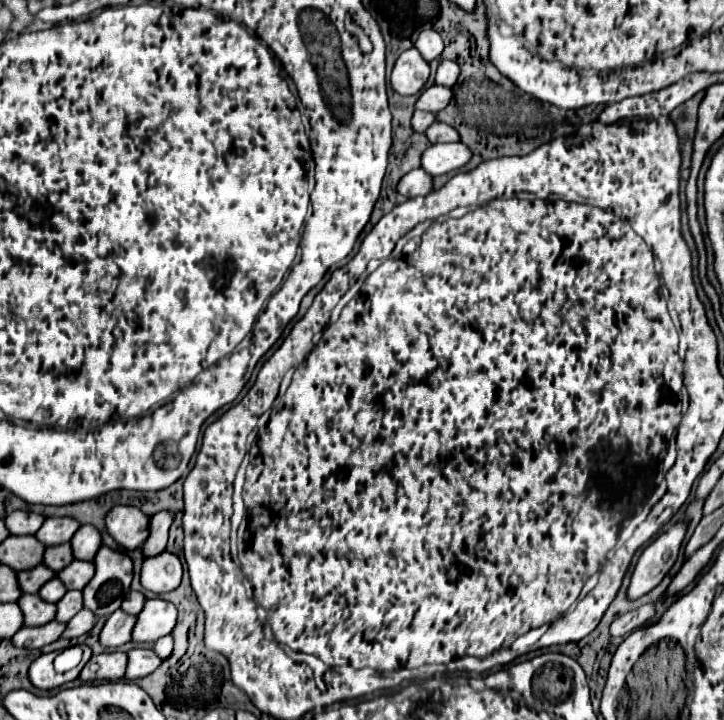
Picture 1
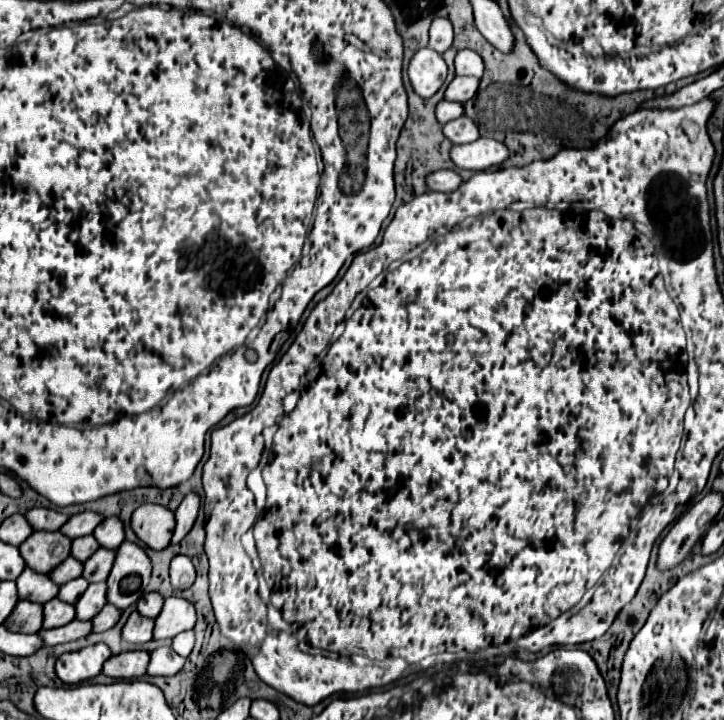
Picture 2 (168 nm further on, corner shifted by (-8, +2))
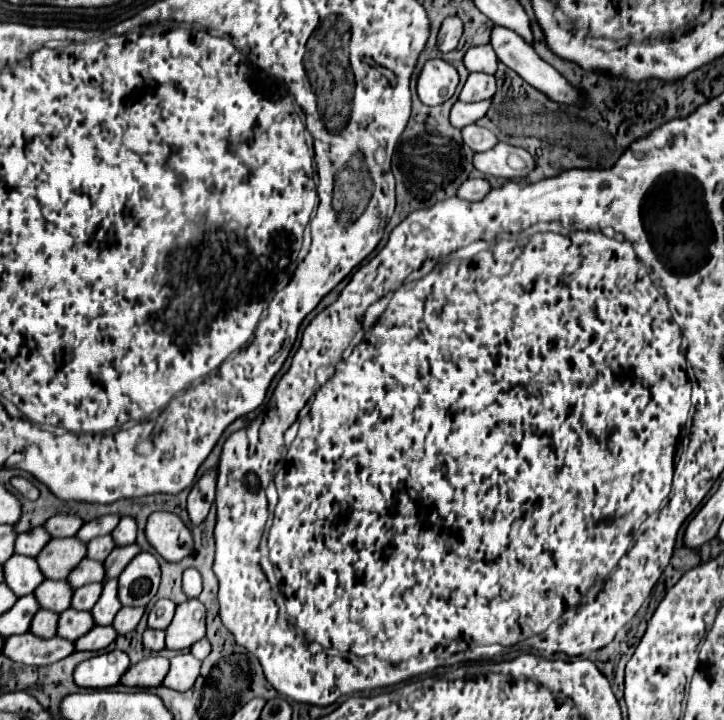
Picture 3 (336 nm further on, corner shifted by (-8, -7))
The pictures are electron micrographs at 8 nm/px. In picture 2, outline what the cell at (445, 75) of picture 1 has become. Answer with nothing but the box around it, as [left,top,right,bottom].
[455,49,485,77]

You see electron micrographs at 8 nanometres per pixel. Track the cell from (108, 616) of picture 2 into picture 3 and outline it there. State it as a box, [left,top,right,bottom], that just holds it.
[113,608,145,634]

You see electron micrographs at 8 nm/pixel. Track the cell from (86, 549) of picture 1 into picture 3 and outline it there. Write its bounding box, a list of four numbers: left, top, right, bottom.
[111,516,137,546]

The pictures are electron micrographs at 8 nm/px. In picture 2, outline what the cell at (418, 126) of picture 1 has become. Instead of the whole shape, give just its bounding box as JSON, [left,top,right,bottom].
[437,99,465,125]

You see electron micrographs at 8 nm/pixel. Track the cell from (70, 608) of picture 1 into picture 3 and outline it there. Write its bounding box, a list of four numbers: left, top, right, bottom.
[91,580,121,626]

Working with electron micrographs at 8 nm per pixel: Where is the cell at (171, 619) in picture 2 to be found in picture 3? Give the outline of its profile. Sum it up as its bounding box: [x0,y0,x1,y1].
[165,600,205,650]

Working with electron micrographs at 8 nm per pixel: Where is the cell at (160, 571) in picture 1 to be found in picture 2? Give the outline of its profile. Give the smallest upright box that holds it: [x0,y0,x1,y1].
[171,555,195,589]

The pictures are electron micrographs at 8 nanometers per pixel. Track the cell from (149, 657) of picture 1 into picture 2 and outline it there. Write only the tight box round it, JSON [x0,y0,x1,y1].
[147,647,185,677]

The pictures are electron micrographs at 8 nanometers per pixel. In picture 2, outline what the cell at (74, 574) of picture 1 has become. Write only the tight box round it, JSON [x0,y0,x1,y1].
[83,547,115,583]

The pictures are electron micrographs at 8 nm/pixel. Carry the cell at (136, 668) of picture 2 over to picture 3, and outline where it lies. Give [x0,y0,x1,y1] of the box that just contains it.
[121,656,169,688]

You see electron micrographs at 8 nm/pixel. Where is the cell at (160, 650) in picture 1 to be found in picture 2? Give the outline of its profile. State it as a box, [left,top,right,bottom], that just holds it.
[173,631,195,657]

